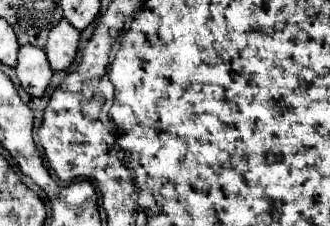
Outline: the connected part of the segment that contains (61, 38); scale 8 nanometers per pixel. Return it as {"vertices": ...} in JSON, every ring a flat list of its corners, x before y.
{"vertices":[[62,18,50,30,48,44,46,44,46,54,48,54,52,70,68,70,70,68,70,64,76,60,78,42,80,42,80,32,66,18]]}

